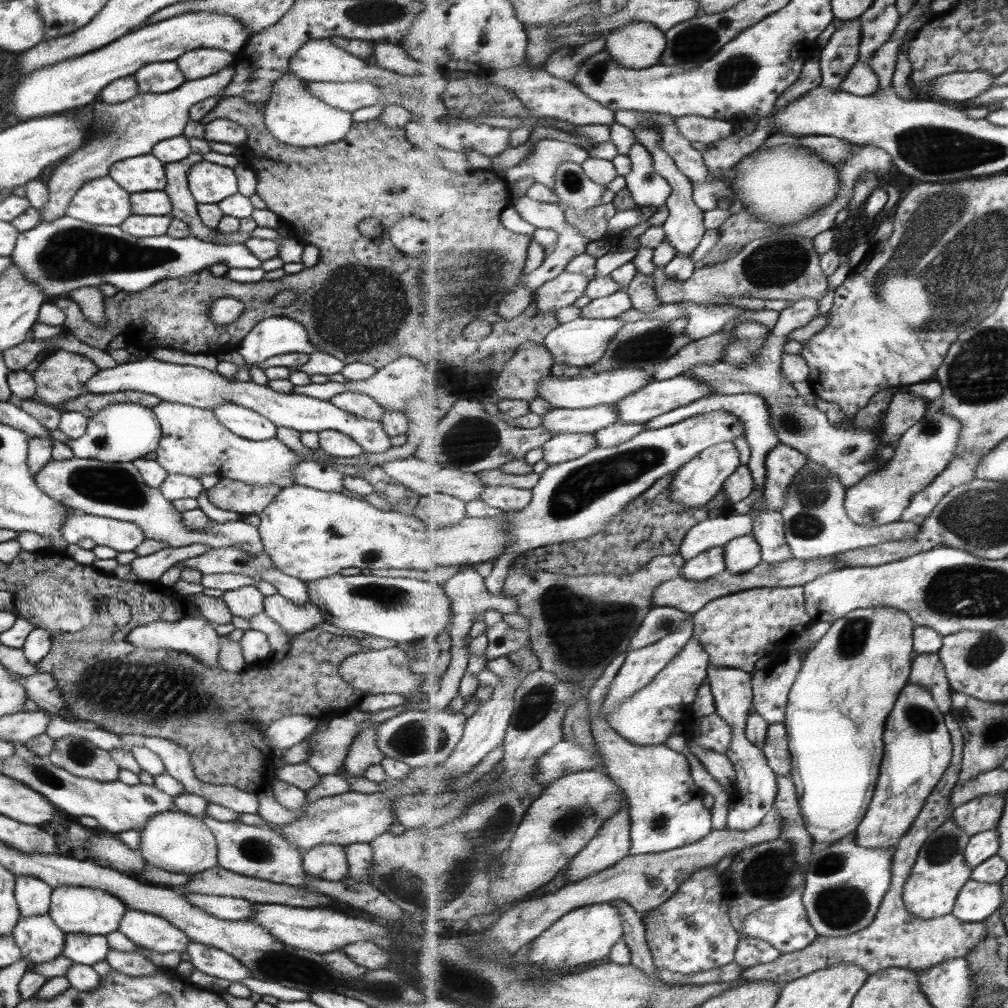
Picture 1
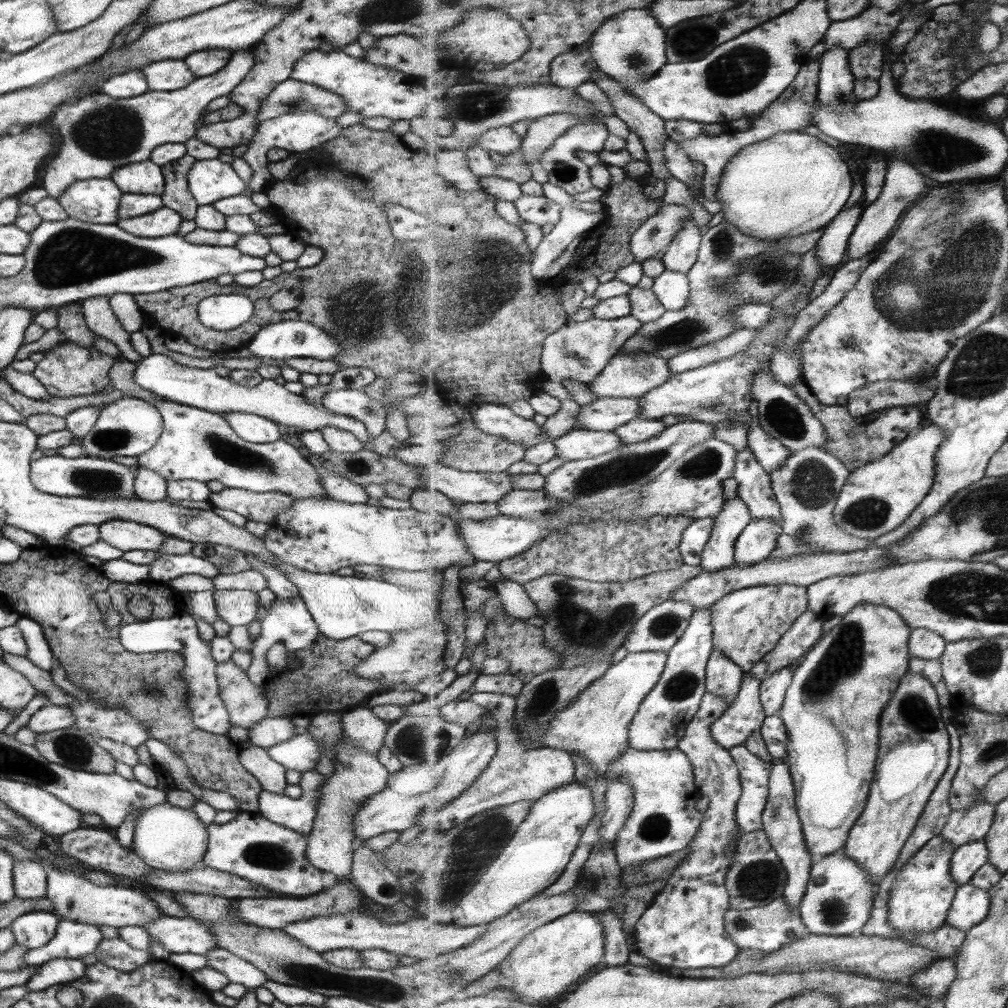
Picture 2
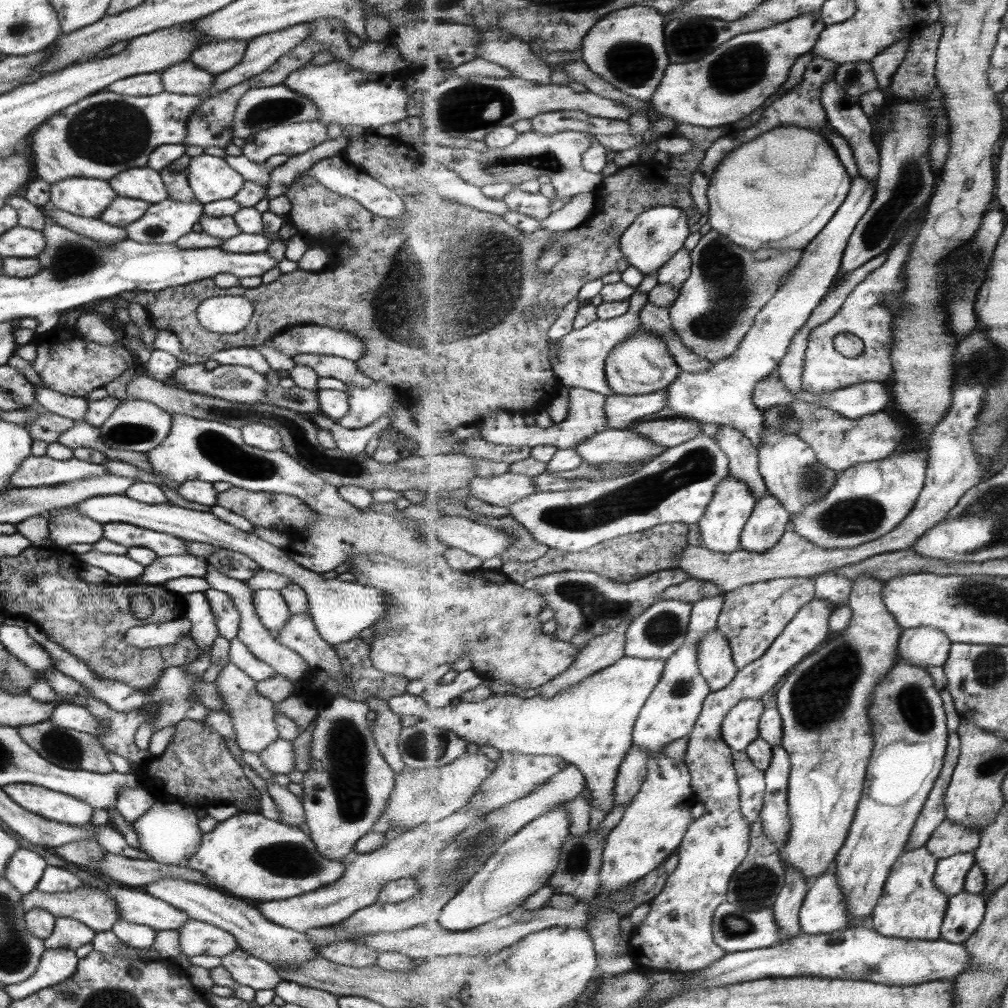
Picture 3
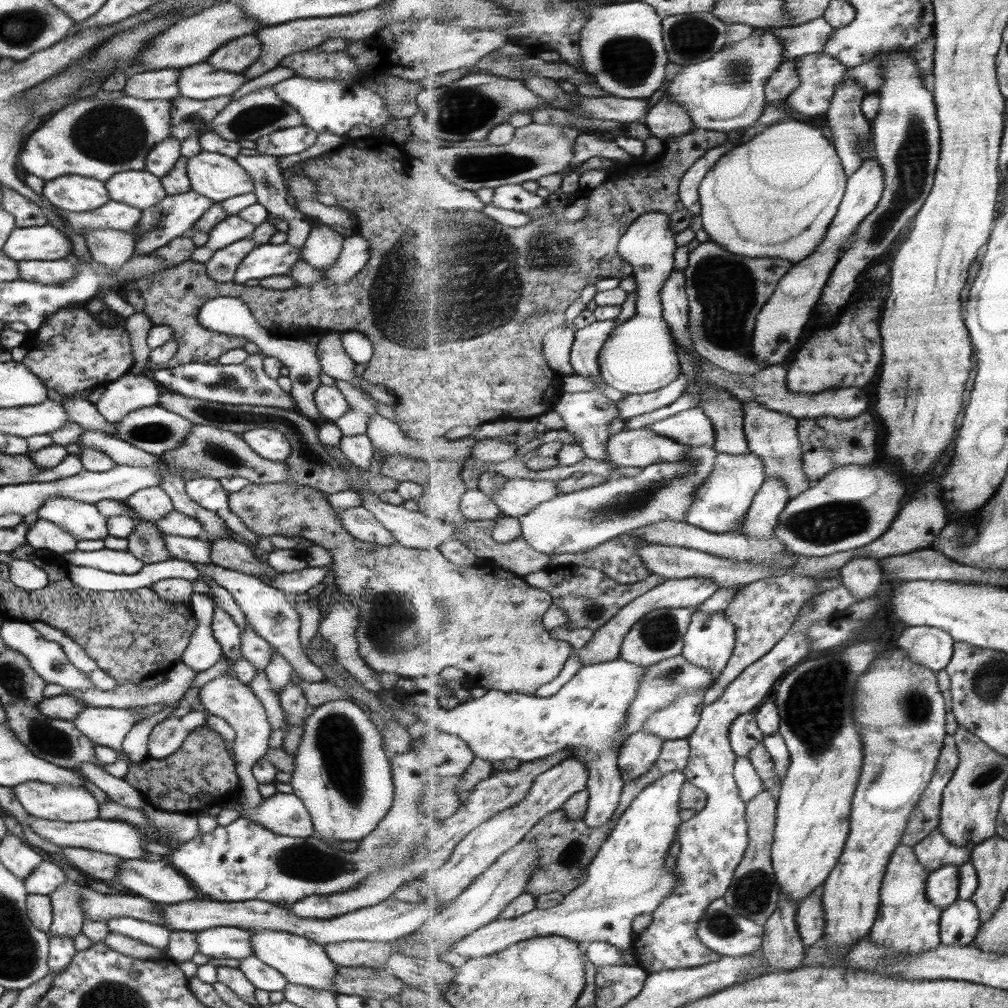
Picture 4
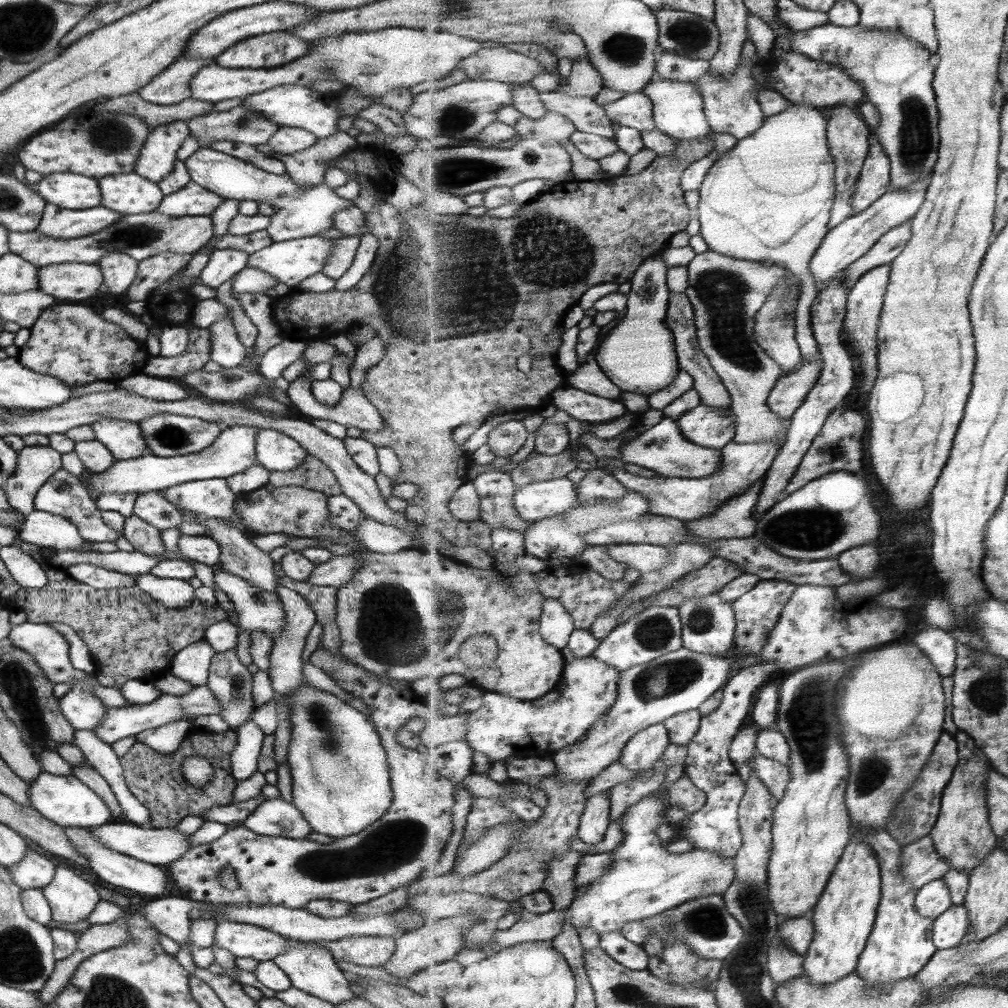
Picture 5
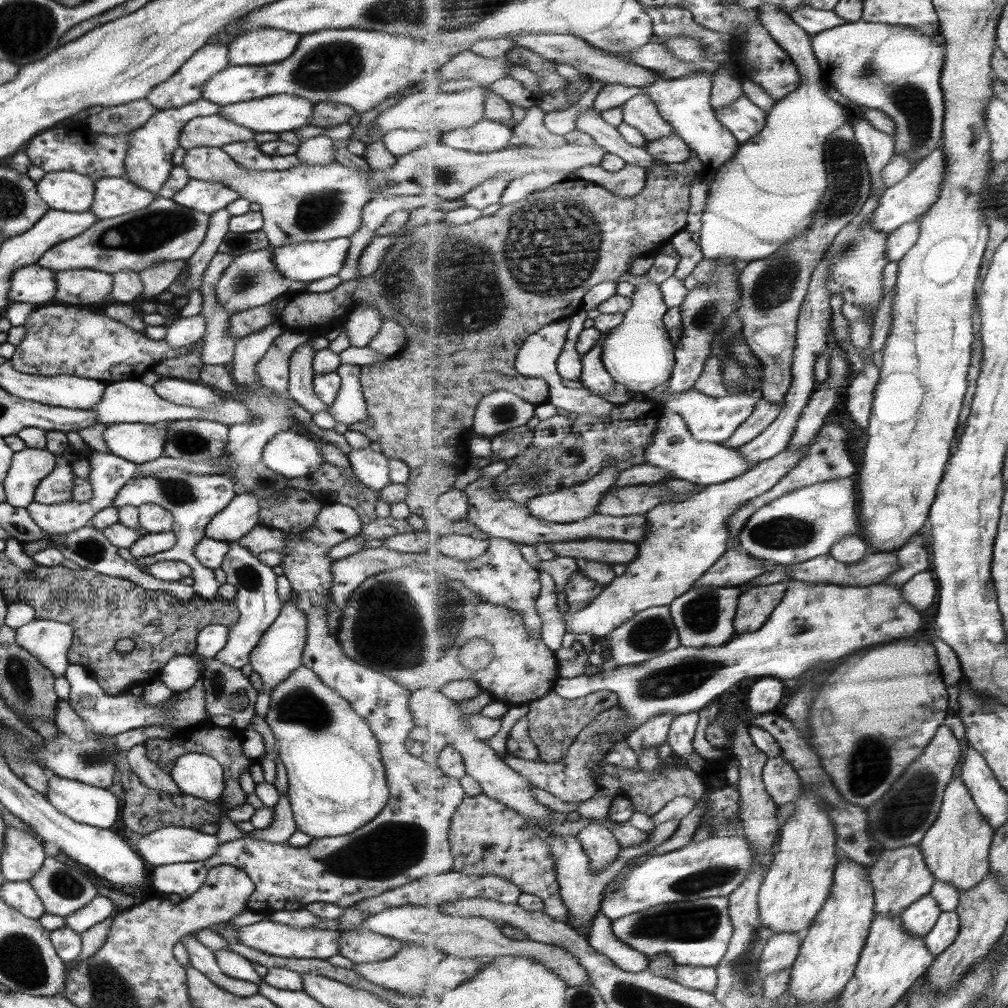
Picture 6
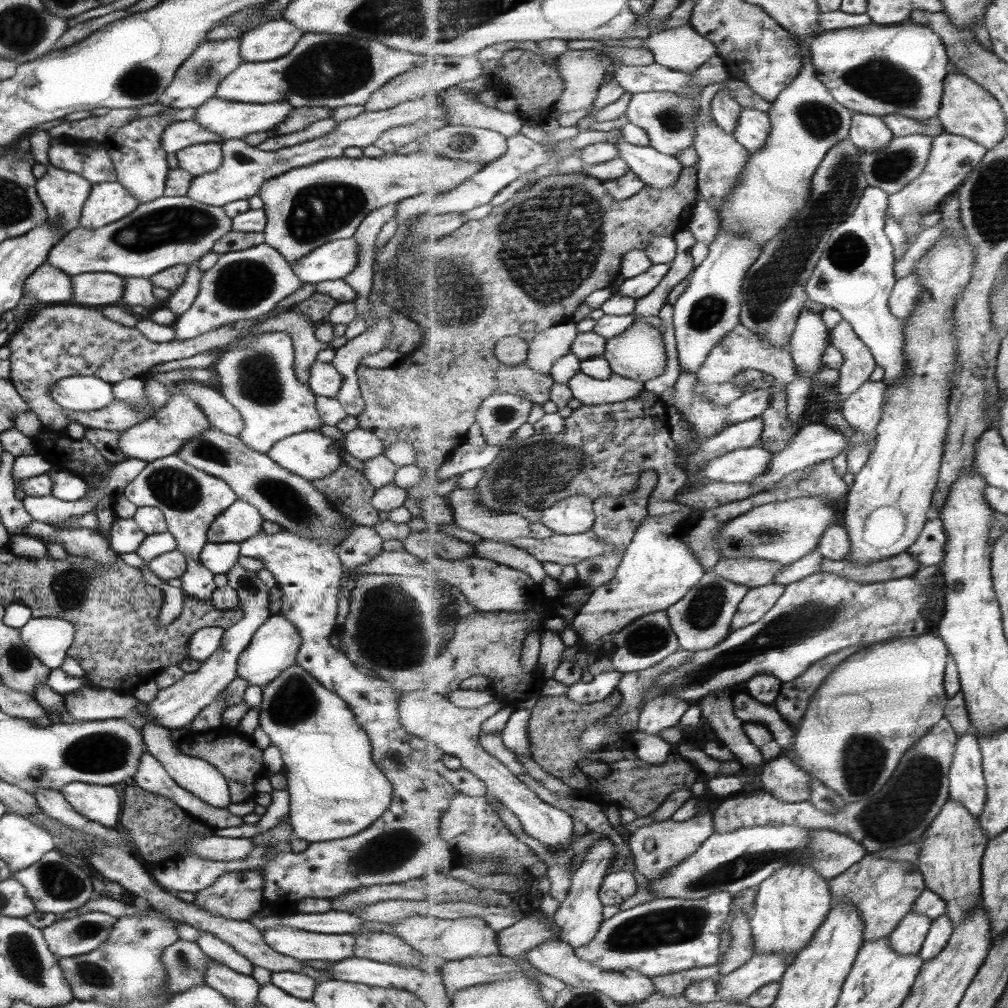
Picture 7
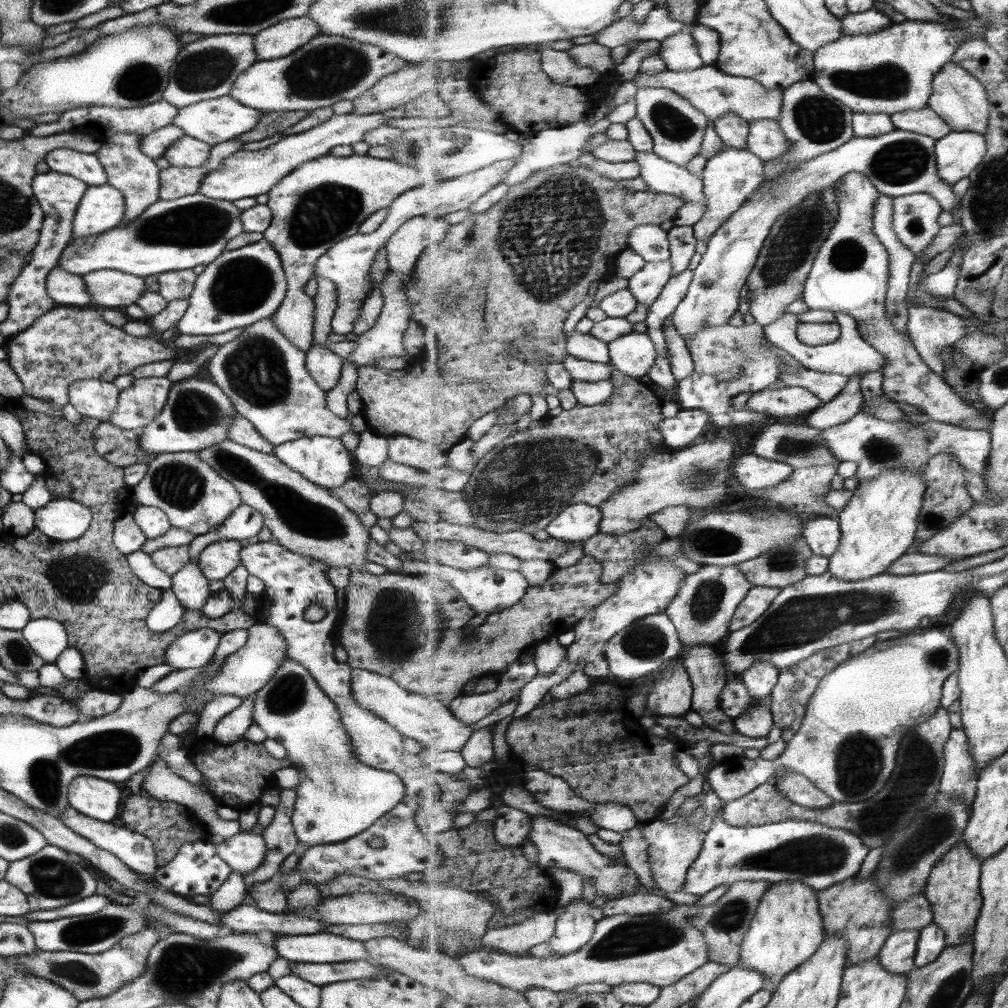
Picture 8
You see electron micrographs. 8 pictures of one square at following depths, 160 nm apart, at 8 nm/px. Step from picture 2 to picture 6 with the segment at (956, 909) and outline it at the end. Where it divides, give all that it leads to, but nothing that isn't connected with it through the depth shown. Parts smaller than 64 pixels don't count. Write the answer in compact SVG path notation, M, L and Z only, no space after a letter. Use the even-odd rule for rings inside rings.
M957 911L941 913L936 926L924 938L933 956L939 956L955 942L960 926L960 916Z

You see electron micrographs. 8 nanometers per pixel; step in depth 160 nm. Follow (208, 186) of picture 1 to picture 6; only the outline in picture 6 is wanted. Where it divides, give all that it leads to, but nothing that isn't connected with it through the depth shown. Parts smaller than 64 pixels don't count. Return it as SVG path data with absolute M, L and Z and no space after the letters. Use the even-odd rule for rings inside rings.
M429 143L428 145L422 145L421 147L409 152L403 156L395 157L395 162L393 162L393 166L389 166L387 170L371 170L362 164L359 168L345 168L345 166L341 166L341 164L337 164L337 162L331 162L331 164L323 164L323 166L297 166L291 169L286 169L285 171L247 171L247 169L243 169L243 167L239 167L239 165L235 165L235 162L229 158L224 151L221 151L216 147L209 146L201 146L196 148L189 148L185 152L185 156L183 158L181 167L186 171L188 179L199 180L203 182L213 182L213 184L223 184L223 186L227 186L227 188L231 188L231 190L235 190L239 197L248 200L249 203L255 203L261 207L262 214L262 231L264 232L265 238L268 240L269 247L275 246L287 246L288 244L297 244L298 242L325 242L327 240L335 239L335 238L348 238L355 231L360 228L361 221L361 209L363 206L369 202L370 198L375 197L375 195L393 195L393 196L418 196L418 195L428 195L428 196L439 196L445 200L461 200L465 194L471 193L473 190L477 188L477 186L481 186L481 184L485 184L485 182L489 182L489 180L493 180L493 178L503 178L503 180L517 180L517 178L521 178L521 176L525 176L525 174L533 174L533 172L563 172L563 174L571 174L571 172L576 172L581 169L581 167L589 166L589 165L601 165L601 161L603 161L603 157L605 157L605 150L602 147L595 146L579 146L577 144L568 144L567 146L561 146L556 148L543 148L539 149L536 147L524 146L524 148L515 148L510 147L503 151L489 152L489 153L477 153L477 152L468 152L465 150L455 149L447 147L442 143Z

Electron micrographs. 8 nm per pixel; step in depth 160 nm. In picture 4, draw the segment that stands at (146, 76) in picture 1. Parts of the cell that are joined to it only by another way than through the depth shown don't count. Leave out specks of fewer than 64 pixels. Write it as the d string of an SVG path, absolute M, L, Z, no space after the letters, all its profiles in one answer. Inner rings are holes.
M205 62L180 68L177 84L182 97L191 100L209 100L233 94L245 84L245 81L246 76L243 73L214 69Z

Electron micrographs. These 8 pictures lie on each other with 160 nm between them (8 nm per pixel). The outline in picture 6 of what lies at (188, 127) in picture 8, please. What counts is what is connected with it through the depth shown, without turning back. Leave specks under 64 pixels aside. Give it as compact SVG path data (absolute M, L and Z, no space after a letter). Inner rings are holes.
M275 94L273 96L264 96L263 98L245 100L235 104L218 105L216 114L251 132L281 133L307 125L313 105L313 102L309 102L300 96L293 96L292 94Z

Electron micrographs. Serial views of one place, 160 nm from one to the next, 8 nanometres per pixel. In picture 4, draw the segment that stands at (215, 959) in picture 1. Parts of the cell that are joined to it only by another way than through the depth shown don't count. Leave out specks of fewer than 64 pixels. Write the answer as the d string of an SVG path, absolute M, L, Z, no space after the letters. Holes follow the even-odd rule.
M255 955L238 961L240 962L238 969L257 990L282 992L284 986L288 983L278 970L263 964Z

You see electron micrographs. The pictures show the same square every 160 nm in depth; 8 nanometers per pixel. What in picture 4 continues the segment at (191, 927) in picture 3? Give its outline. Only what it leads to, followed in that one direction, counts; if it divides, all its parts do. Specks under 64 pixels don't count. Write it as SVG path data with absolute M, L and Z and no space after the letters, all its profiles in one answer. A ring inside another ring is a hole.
M217 926L197 932L199 954L209 958L241 960L254 954L248 930L229 926Z

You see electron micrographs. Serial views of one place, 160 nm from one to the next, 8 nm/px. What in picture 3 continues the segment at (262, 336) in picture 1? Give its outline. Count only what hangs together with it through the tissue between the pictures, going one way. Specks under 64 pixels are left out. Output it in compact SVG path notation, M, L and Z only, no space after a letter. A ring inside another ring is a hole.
M321 325L289 326L265 340L263 345L255 347L273 371L290 370L294 364L292 357L296 354L320 354L338 356L351 362L357 362L364 355L361 340L350 332Z

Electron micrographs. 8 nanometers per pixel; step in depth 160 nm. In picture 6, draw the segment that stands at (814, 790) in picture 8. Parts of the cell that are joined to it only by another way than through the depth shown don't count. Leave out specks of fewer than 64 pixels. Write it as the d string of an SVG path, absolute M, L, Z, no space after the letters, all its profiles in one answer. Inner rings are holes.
M769 758L764 769L767 792L778 805L795 802L802 794L802 778L785 758Z

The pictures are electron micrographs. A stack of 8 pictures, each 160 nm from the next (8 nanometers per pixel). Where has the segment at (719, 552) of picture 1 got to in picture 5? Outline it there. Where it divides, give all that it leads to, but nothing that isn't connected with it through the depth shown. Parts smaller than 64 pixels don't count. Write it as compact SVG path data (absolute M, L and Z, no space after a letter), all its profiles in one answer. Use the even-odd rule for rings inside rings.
M733 440L720 451L722 452L720 470L705 478L663 477L657 479L655 475L651 478L645 478L627 472L625 462L619 458L602 458L596 464L609 470L609 473L615 476L623 486L644 494L650 500L651 513L690 521L712 515L730 498L748 491L754 482L765 478L769 474L774 460L780 454L780 446L773 441L741 444Z

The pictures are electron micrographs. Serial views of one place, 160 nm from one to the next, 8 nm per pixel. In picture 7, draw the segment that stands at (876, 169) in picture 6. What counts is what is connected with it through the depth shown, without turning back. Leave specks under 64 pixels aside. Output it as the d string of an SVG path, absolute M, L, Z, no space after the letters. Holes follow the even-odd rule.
M863 113L853 115L849 140L861 150L871 154L881 152L883 148L889 148L894 137L894 132L885 124L883 117Z

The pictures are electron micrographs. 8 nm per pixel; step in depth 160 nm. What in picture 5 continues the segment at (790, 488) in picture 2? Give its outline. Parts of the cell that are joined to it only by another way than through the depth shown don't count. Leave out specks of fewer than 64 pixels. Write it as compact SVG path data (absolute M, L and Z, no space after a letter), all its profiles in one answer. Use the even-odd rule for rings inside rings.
M711 249L696 254L687 267L689 287L686 294L695 308L695 321L701 350L710 358L713 368L716 369L732 396L732 412L737 424L734 441L741 444L773 441L781 448L789 435L790 421L781 418L772 411L772 408L769 408L768 398L773 388L776 387L777 381L781 378L782 370L777 361L773 360L773 357L769 356L756 341L754 328L758 312L764 307L769 296L775 292L777 284L781 284L781 280L791 278L794 275L781 264L741 260Z

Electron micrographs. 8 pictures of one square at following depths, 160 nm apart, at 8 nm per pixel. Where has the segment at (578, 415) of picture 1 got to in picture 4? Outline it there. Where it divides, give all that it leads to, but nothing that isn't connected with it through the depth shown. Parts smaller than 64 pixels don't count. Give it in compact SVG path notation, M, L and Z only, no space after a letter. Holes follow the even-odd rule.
M681 373L677 380L674 380L666 387L656 391L649 391L645 394L632 394L617 402L621 419L625 420L642 414L655 412L659 408L665 408L673 404L683 393L688 390L689 378L685 373Z

